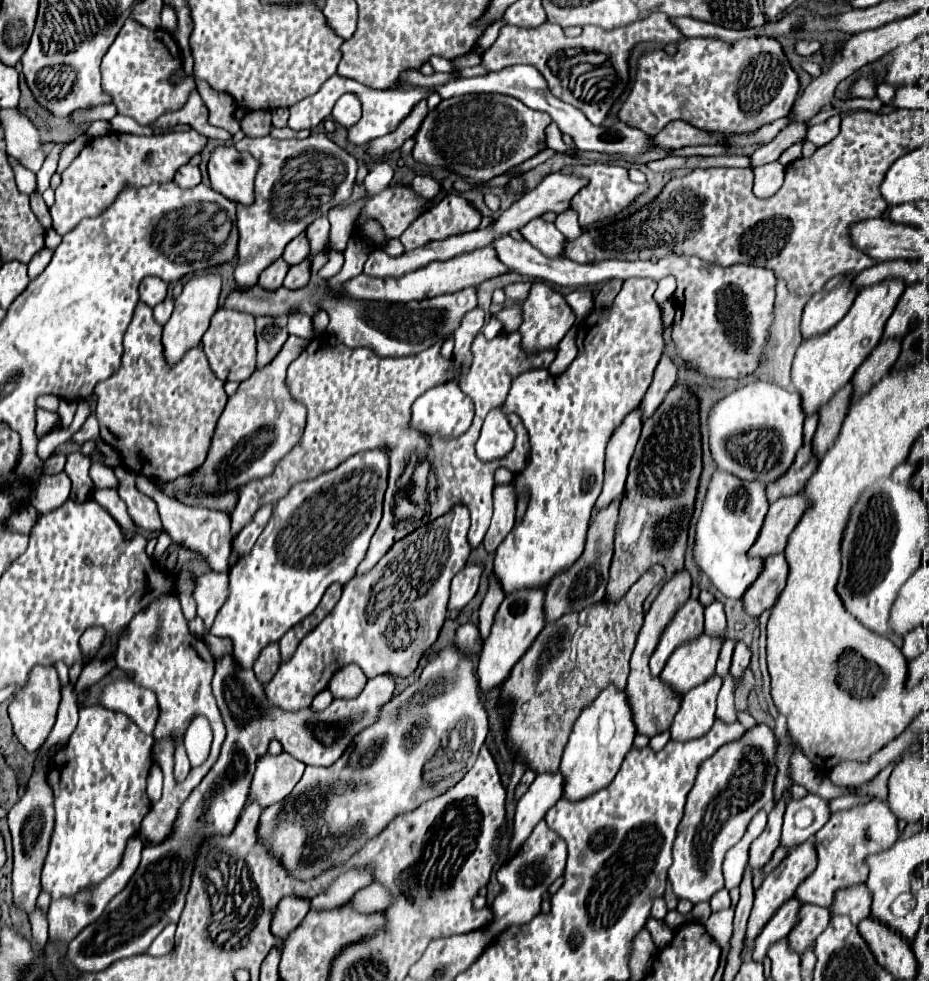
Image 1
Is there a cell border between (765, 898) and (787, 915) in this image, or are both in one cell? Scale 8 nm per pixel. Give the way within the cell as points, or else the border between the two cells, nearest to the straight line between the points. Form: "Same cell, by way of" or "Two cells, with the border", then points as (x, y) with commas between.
Two cells, with the border (751, 949), (753, 948), (753, 941), (768, 923), (768, 920), (774, 916), (782, 904), (795, 897)

